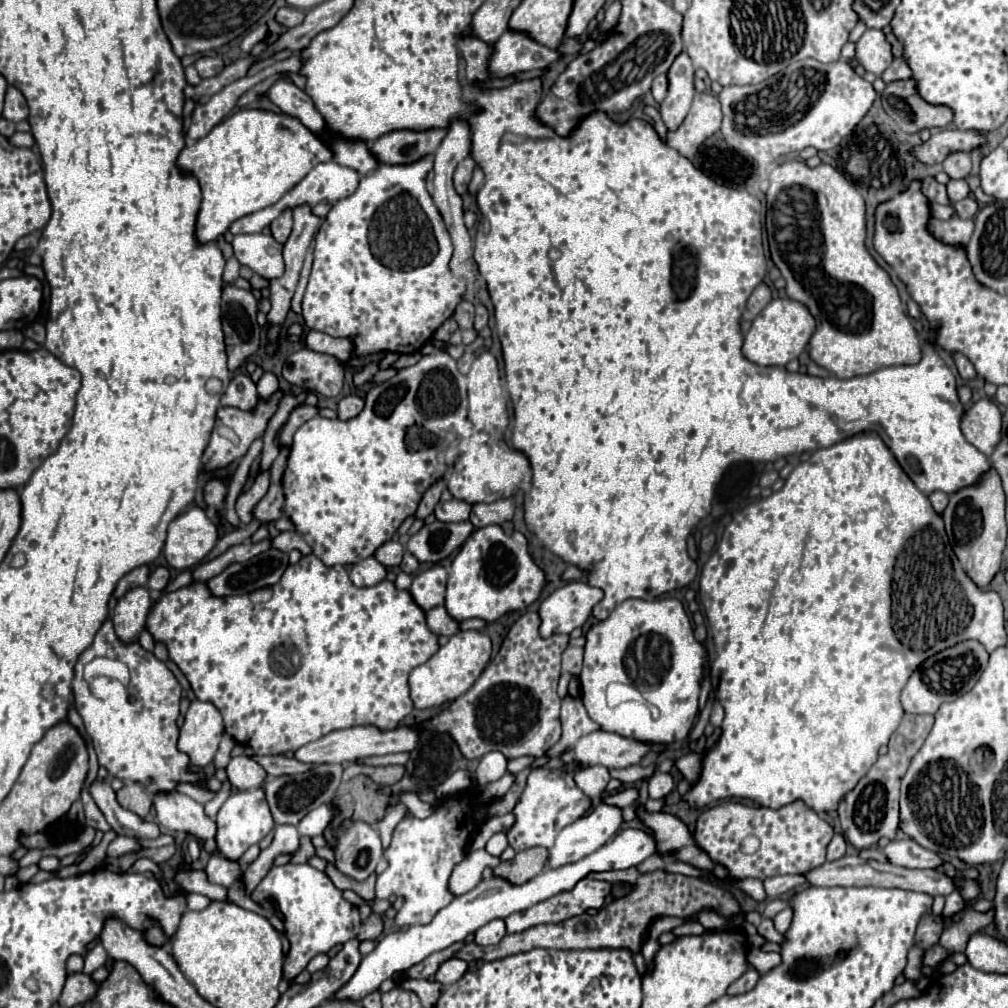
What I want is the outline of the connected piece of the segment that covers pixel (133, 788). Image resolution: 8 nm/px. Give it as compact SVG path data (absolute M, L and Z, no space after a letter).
M126 783L126 787L122 787L116 795L118 803L128 811L134 811L140 819L144 819L152 809L152 797L144 789L140 791L140 787L134 783Z

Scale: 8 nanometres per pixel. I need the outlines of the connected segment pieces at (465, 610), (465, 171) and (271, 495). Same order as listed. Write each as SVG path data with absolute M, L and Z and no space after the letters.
M488 525L476 529L450 565L446 587L446 609L456 621L478 617L484 621L496 621L510 611L522 611L540 599L546 573L534 563L532 555L516 555L516 541L504 533L500 525Z
M466 157L464 161L458 163L458 167L456 167L456 171L454 171L454 187L456 187L456 191L458 191L460 195L466 193L468 183L470 183L470 179L472 179L474 167L476 167L476 163L472 161L472 157Z
M270 485L268 493L264 495L264 499L260 503L256 503L256 507L252 509L252 517L260 523L272 523L276 519L280 519L284 515L284 499L282 499L282 491L278 485Z

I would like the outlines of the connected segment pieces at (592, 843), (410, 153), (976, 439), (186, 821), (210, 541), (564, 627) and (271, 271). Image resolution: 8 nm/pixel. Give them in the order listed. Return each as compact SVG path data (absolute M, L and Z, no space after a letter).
M598 805L592 815L580 817L578 821L574 821L574 825L562 829L554 847L550 849L550 855L546 857L546 867L556 869L580 861L582 857L600 849L610 837L614 837L614 833L618 833L620 827L620 809L610 805Z
M444 129L392 131L368 143L368 149L378 163L410 165L434 153L434 149L438 149L438 145L442 143L444 135L446 135Z
M980 399L964 411L960 421L962 435L978 451L990 455L1000 441L1000 417L1000 409L990 399Z
M178 791L158 793L154 797L154 807L160 819L160 825L164 825L170 831L182 831L182 833L194 835L196 839L202 841L204 851L208 851L210 855L218 853L216 821L212 821L204 813L204 807L198 801Z
M200 507L180 513L168 527L164 557L170 567L186 571L202 563L202 559L218 543L218 527Z
M570 581L556 589L542 601L538 611L542 619L542 637L550 637L552 633L570 633L572 629L582 627L602 597L604 591L586 581Z
M254 233L254 235L236 235L232 241L234 257L250 267L254 273L274 279L284 273L282 261L282 245L278 245L270 235Z

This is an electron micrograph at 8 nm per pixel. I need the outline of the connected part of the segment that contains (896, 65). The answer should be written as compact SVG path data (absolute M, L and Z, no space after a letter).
M898 57L892 61L892 65L882 73L884 83L892 83L892 81L900 81L900 79L910 79L912 77L912 69L908 67L904 57Z

